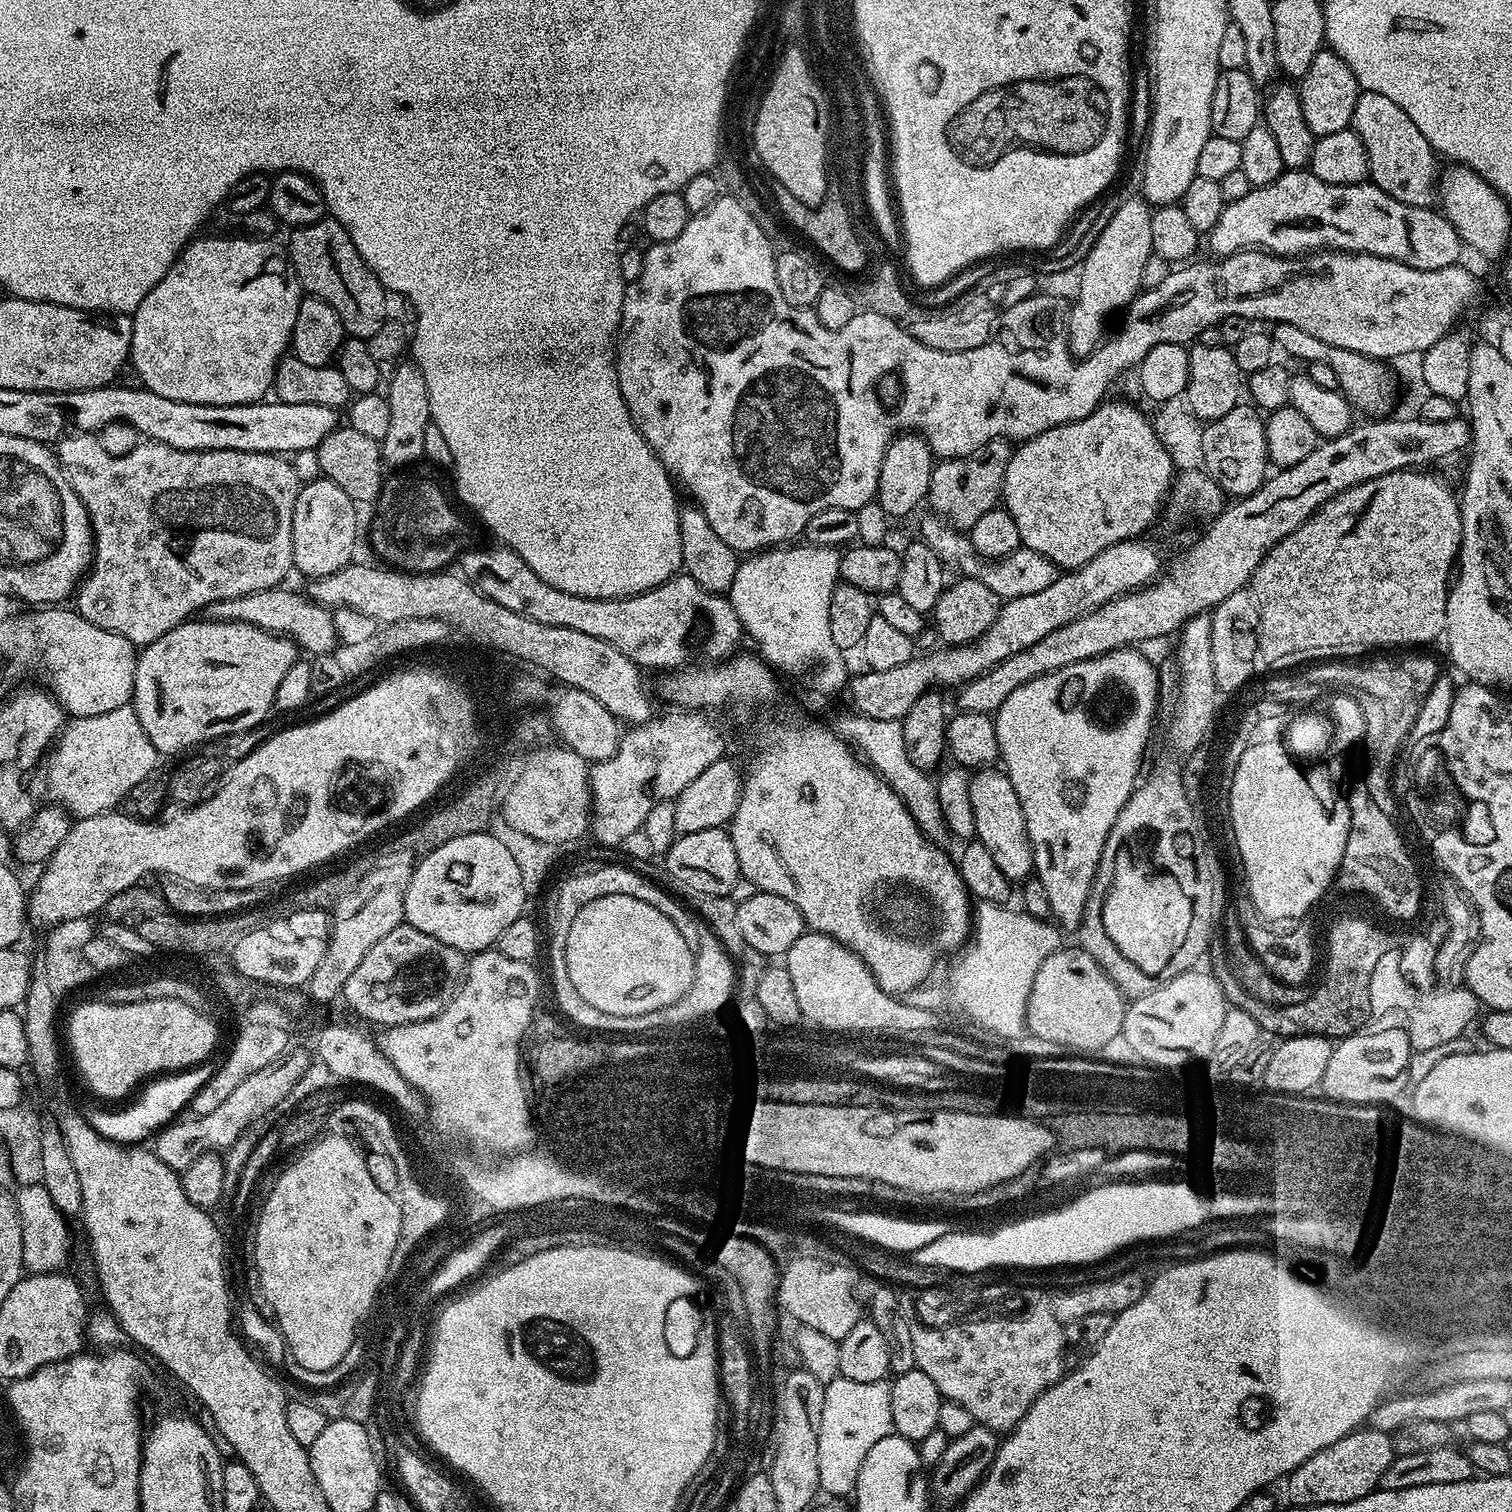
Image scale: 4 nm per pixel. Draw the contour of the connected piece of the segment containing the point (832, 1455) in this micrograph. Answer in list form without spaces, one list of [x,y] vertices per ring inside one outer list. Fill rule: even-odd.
[[[843,1378],[824,1384],[822,1422],[818,1434],[818,1474],[821,1489],[832,1498],[844,1498],[855,1493],[858,1470],[870,1454],[870,1446],[882,1438],[893,1435],[890,1414],[891,1383],[887,1379],[878,1382],[850,1382]]]

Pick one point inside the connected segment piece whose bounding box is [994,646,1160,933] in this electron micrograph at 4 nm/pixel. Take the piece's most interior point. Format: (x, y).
(1071, 741)

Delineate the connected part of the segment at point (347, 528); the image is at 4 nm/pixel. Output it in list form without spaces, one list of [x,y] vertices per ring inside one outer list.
[[[309,480],[294,502],[292,519],[292,562],[295,571],[307,578],[329,576],[353,563],[356,552],[356,511],[358,505],[334,482]]]

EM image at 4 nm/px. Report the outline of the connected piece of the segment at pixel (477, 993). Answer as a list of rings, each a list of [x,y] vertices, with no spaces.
[[[497,950],[477,952],[467,961],[464,979],[452,1001],[438,1015],[422,1022],[384,1028],[378,1037],[382,1054],[420,1093],[427,1115],[434,1117],[440,1129],[452,1128],[452,1132],[468,1136],[476,1144],[501,1151],[514,1147],[526,1150],[536,1144],[534,1104],[528,1101],[524,1072],[520,1069],[520,1043],[536,1016],[536,1003],[540,1000],[540,980],[532,968],[531,963],[514,961]]]

